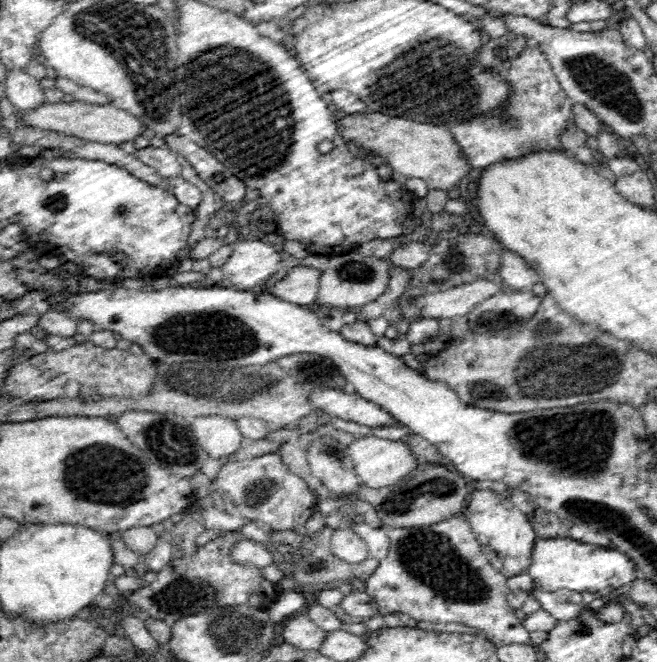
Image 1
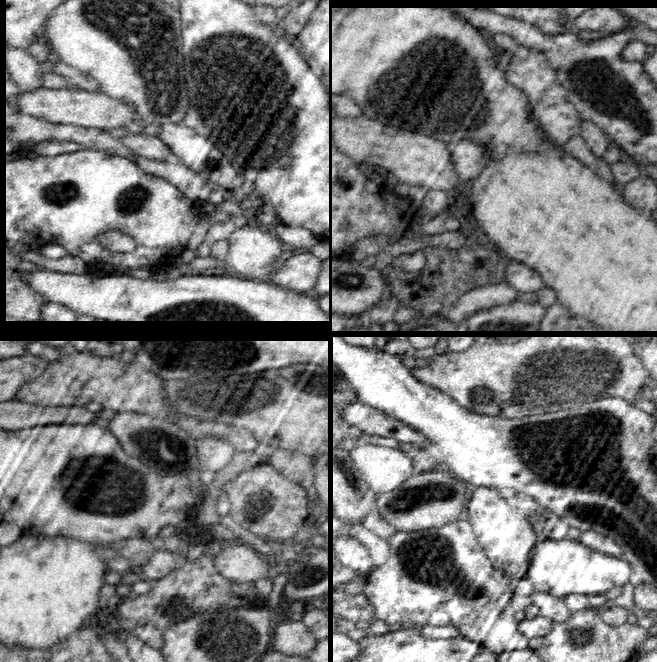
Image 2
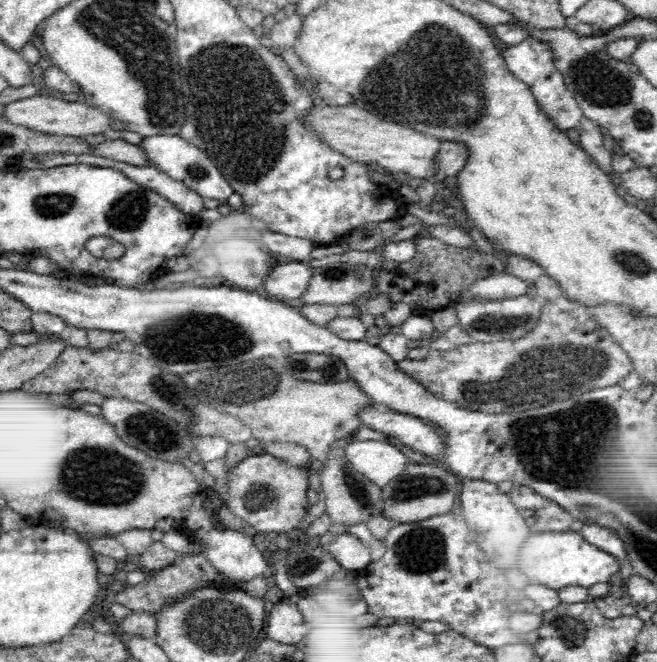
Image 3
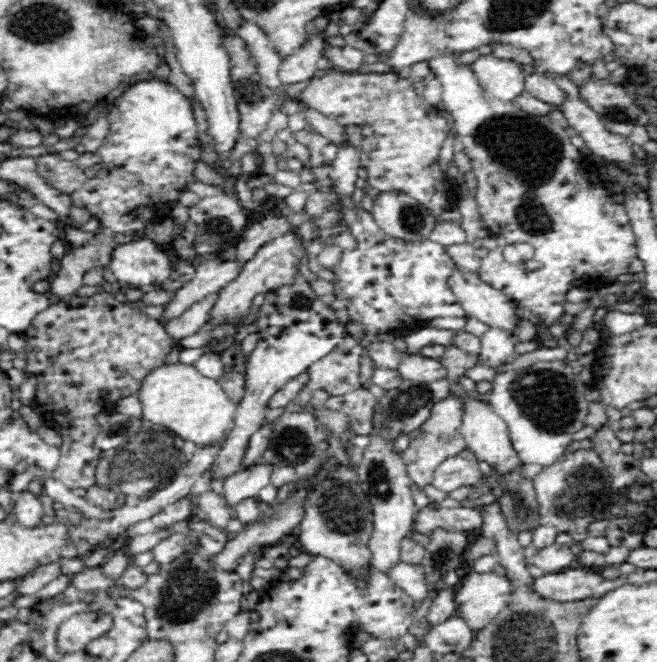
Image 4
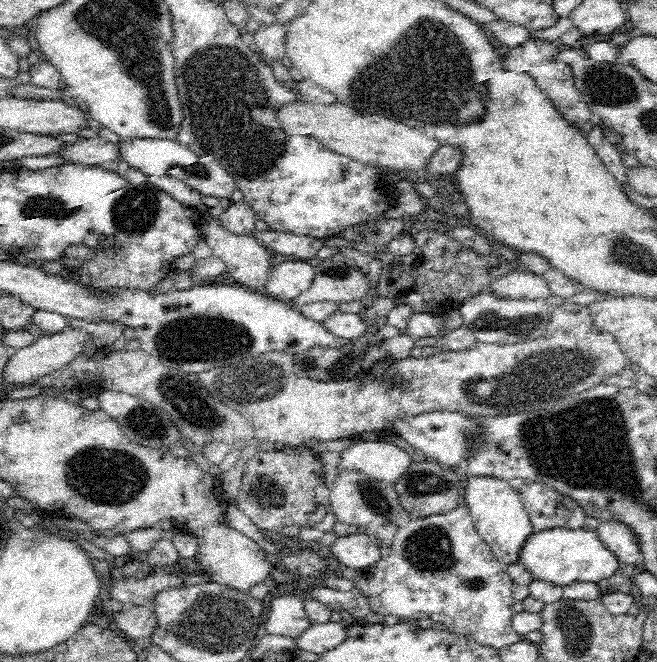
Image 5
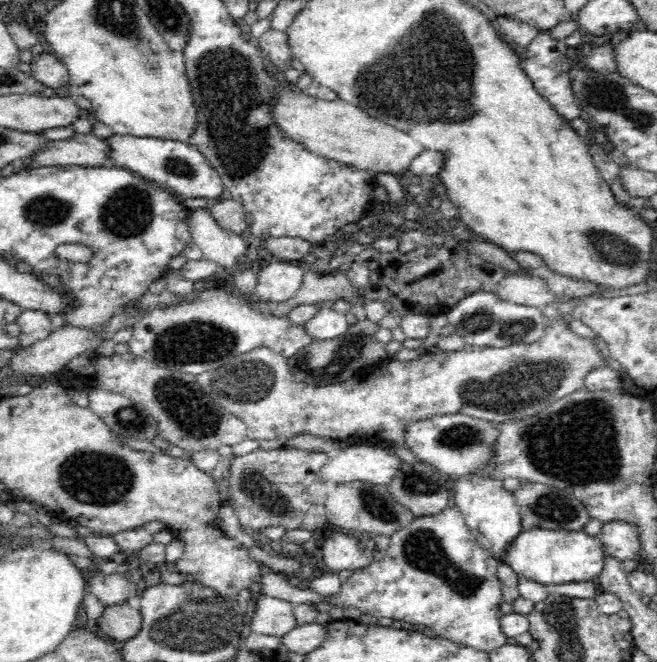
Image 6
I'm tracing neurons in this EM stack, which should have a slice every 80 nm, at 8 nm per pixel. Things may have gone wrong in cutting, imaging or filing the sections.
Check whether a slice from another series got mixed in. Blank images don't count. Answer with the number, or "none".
4

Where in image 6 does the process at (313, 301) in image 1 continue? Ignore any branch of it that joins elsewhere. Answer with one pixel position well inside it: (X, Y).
(277, 282)

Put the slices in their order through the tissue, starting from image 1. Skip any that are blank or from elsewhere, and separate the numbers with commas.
1, 2, 3, 5, 6

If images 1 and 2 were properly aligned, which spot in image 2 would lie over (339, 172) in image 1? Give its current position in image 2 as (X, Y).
(342, 180)

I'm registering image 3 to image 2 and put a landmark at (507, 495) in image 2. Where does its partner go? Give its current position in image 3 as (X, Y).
(503, 489)

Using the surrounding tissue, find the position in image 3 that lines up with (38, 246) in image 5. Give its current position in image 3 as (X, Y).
(31, 248)

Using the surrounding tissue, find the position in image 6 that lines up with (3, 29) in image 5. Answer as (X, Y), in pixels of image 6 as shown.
(10, 27)

